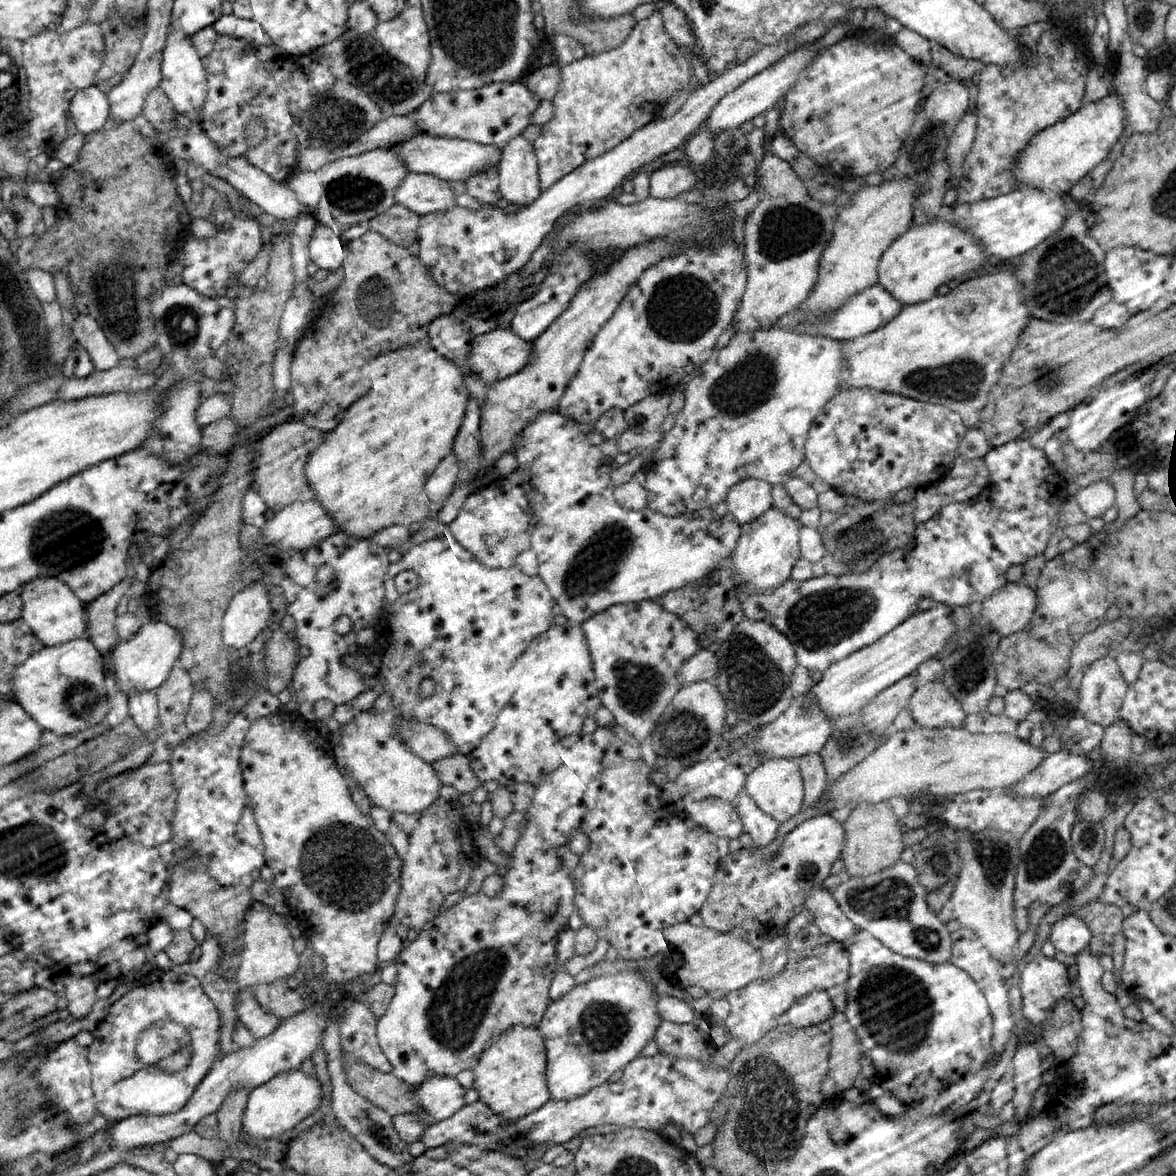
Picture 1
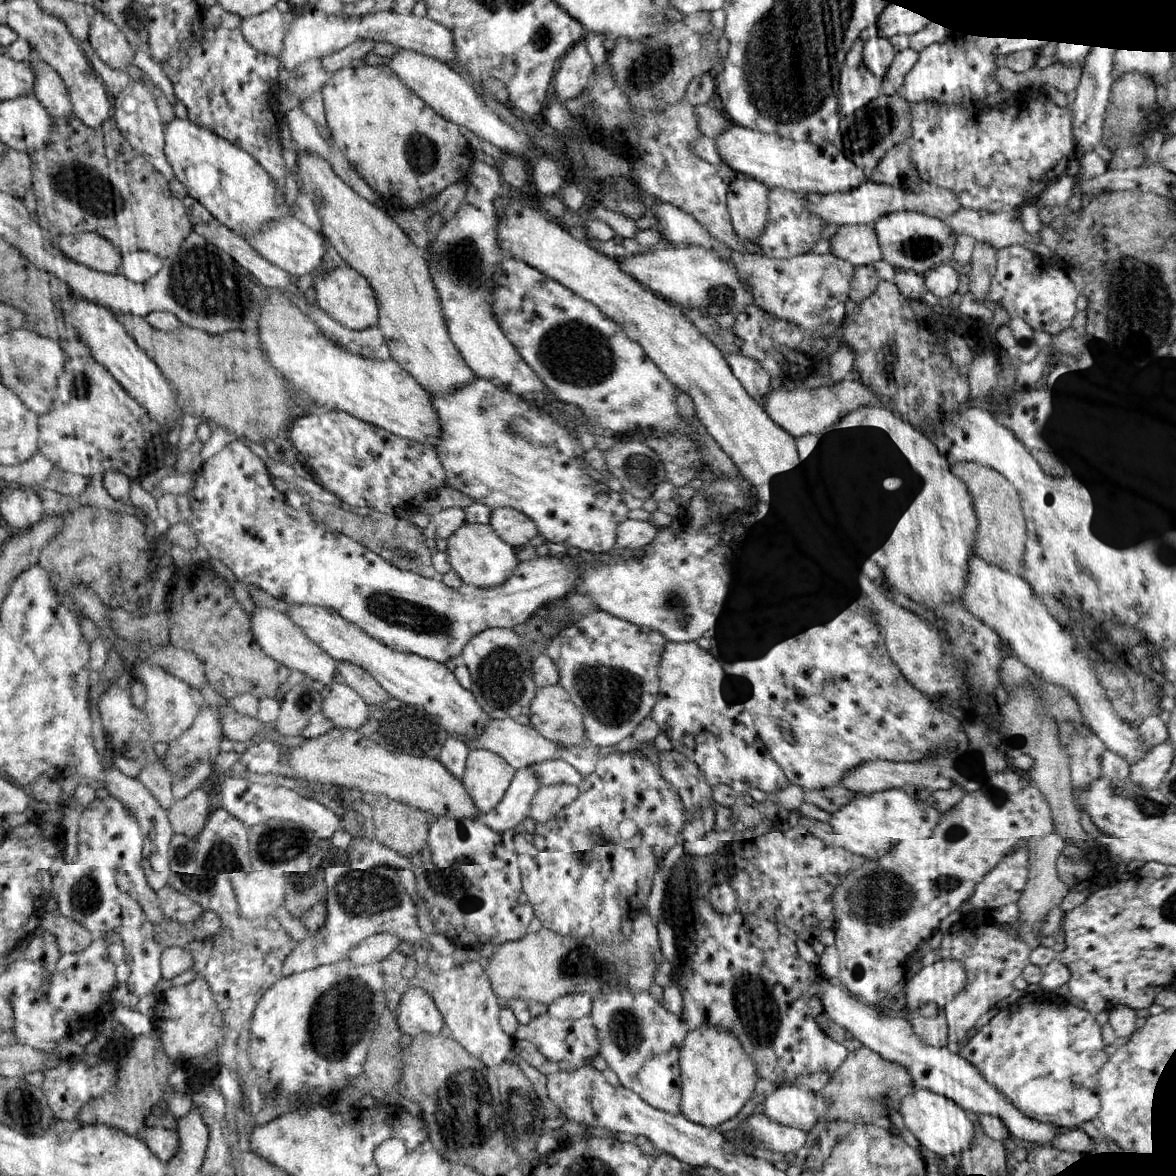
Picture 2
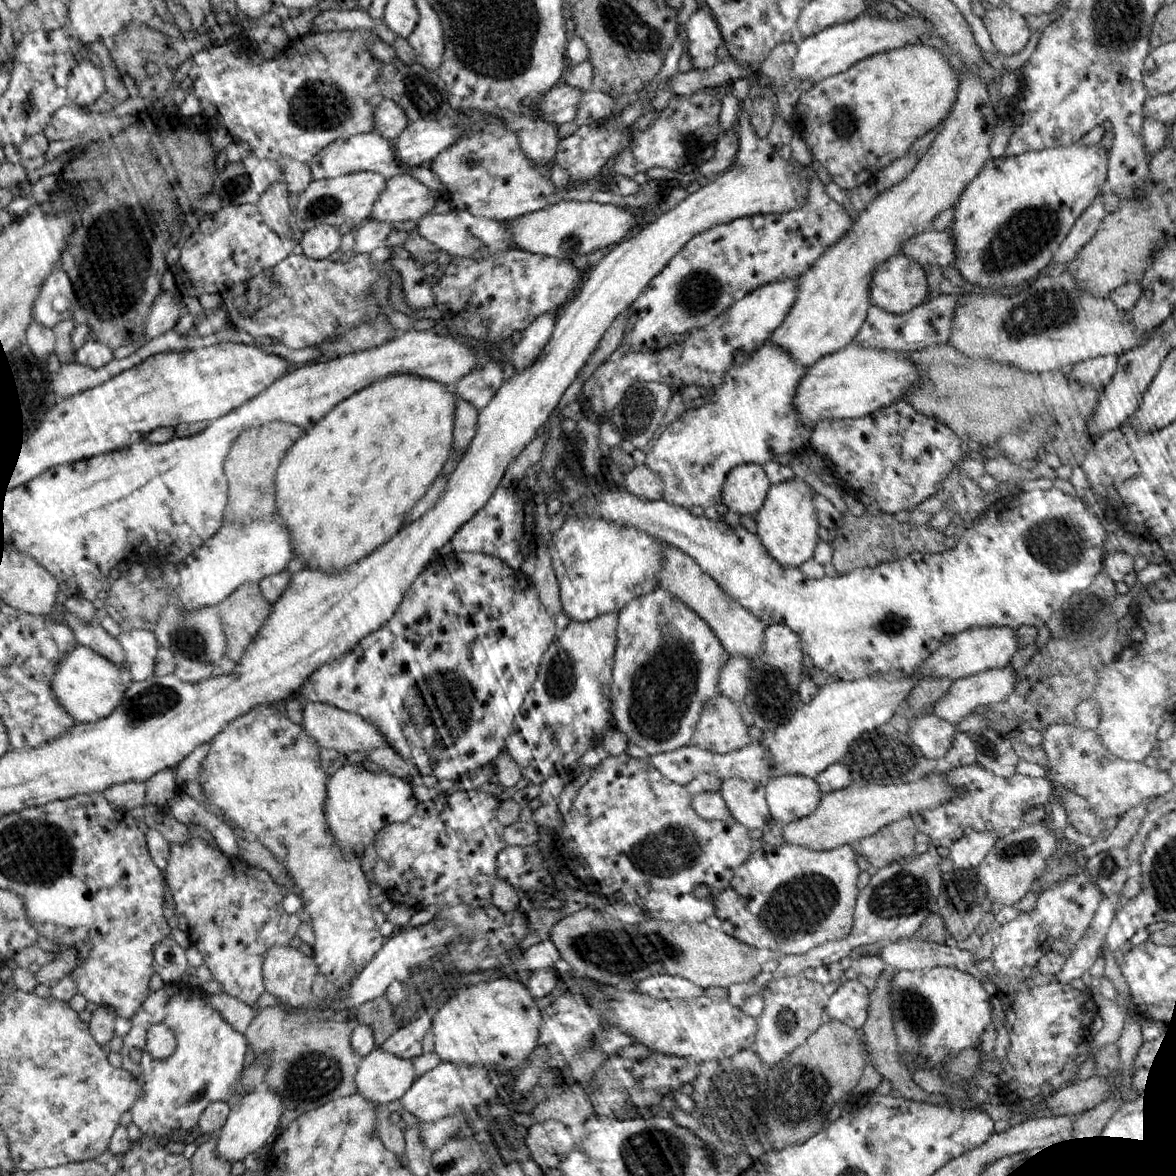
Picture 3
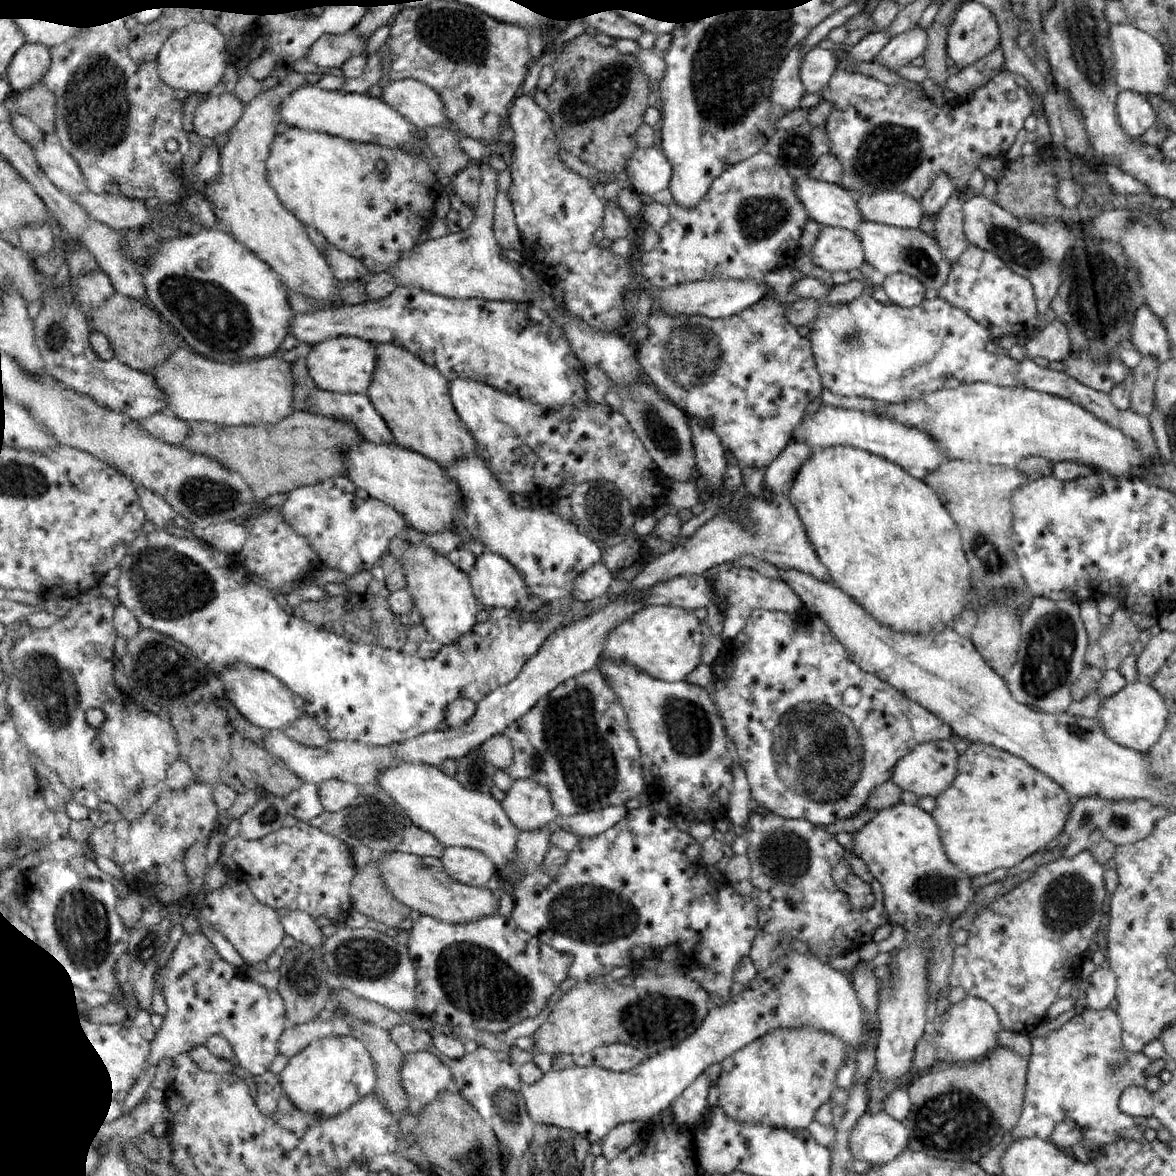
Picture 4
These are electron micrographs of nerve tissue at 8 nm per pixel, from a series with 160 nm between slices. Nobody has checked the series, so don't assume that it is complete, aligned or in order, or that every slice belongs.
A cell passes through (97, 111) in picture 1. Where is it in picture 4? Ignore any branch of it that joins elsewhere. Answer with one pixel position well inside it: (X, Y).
(1135, 115)

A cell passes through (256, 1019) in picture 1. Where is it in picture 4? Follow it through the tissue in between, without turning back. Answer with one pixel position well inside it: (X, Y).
(1026, 944)

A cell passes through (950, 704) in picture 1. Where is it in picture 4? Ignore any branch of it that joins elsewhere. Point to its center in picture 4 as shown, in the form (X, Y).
(334, 795)

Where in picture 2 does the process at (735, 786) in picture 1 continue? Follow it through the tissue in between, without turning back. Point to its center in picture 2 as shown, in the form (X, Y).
(552, 771)

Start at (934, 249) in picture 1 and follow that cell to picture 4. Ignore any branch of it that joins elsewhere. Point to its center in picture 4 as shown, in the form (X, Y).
(342, 365)

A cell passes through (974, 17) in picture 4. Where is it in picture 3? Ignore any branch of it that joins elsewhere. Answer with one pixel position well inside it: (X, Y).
(253, 1)

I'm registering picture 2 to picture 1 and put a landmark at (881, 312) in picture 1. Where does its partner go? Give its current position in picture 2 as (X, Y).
(369, 339)

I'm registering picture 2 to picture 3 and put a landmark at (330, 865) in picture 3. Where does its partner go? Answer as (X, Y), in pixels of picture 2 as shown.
(892, 898)

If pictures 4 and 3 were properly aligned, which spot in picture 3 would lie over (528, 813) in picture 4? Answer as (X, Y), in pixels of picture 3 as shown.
(730, 745)

